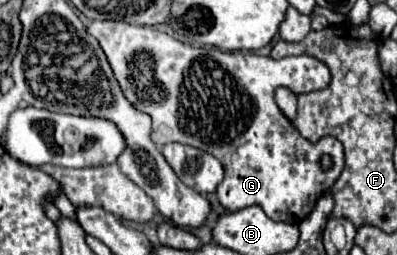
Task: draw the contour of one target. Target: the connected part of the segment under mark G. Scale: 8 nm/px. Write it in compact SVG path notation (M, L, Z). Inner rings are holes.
M115 20L91 22L87 32L99 40L125 98L153 118L153 142L157 146L171 142L187 144L213 154L223 164L225 178L217 186L217 198L225 210L235 212L247 206L259 206L271 220L299 224L311 214L319 196L323 196L341 176L345 166L341 142L332 136L325 136L315 144L305 140L279 110L273 96L275 88L279 86L287 86L295 94L325 88L331 76L327 66L317 58L303 54L273 60L253 52L221 52L209 46L191 46L179 42L169 34L153 30L151 26ZM323 154L333 158L333 166L329 170L321 168Z

